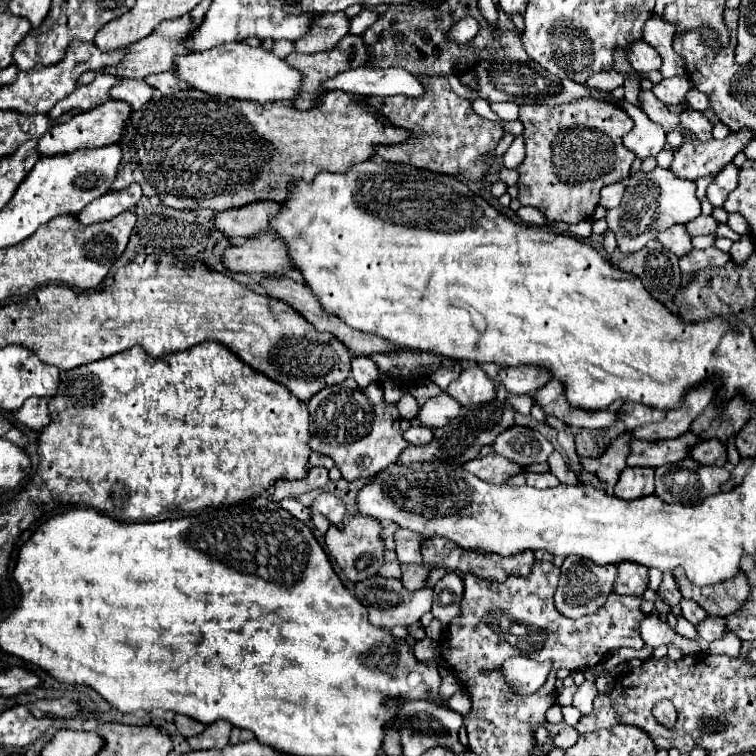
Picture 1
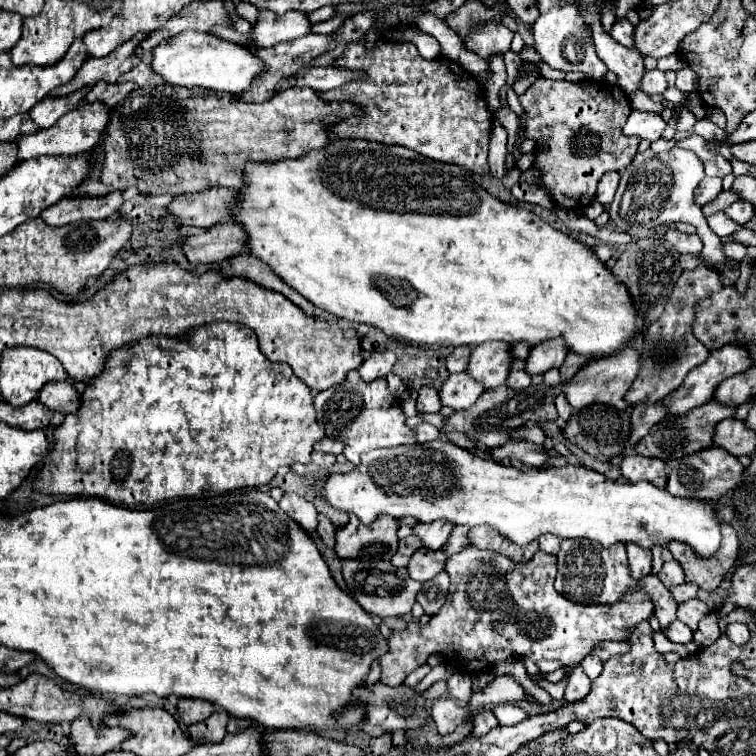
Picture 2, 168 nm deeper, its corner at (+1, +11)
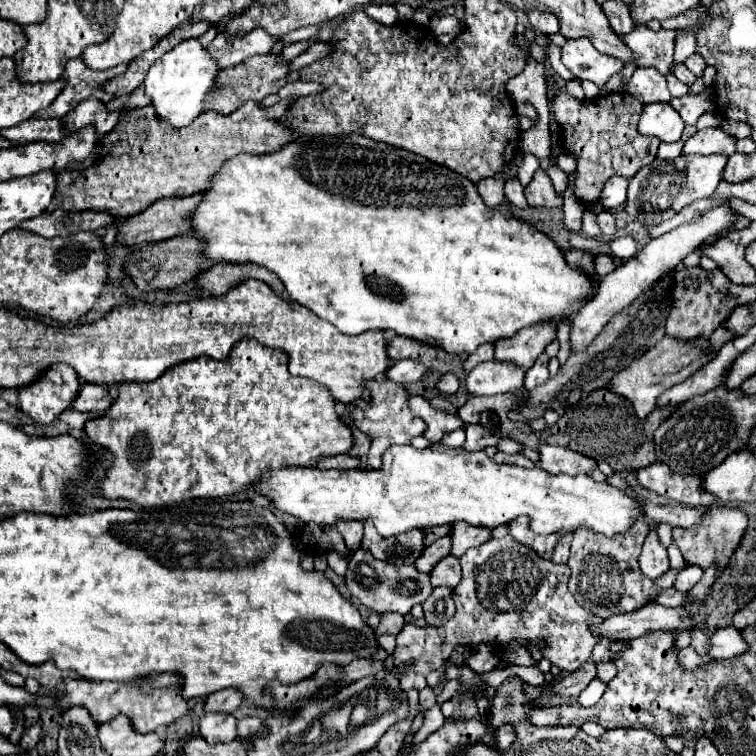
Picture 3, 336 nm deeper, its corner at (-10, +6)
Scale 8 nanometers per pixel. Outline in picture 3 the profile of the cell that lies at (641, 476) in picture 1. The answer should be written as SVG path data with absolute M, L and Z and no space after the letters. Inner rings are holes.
M652 463L644 469L638 469L636 479L644 489L650 489L658 495L666 495L668 499L684 503L688 507L712 505L716 501L716 497L702 491L700 477L672 473L670 467L664 463Z

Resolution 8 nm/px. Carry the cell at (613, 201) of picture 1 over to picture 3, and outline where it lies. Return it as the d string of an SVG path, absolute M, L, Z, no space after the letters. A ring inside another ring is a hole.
M624 177L608 179L604 185L604 191L600 195L600 205L606 209L616 209L616 207L624 205L626 189L628 189L628 179L624 179Z

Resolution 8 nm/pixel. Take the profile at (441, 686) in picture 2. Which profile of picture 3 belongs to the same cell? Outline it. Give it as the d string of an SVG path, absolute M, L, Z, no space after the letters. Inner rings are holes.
M434 705L432 709L426 711L426 717L424 717L424 725L420 727L420 731L412 737L412 743L422 743L432 731L436 731L440 725L444 723L444 715L440 711L438 705Z

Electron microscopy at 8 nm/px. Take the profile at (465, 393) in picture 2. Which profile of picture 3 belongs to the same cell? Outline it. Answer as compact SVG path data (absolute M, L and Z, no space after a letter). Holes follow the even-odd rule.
M500 361L480 363L466 377L466 389L470 395L476 397L510 393L522 389L522 385L524 385L524 371Z

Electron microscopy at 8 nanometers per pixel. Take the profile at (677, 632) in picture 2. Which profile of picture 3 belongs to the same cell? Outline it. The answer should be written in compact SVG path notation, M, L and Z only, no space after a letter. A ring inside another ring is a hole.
M724 627L708 635L708 655L712 659L728 659L742 655L748 649L746 641L740 637L740 631L734 627Z

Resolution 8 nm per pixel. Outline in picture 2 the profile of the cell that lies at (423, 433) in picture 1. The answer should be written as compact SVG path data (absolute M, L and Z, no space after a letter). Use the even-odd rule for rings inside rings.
M427 422L419 424L419 426L415 428L415 432L417 432L419 442L427 442L427 440L437 440L437 438L441 438L441 432L439 432L435 426L427 424Z

